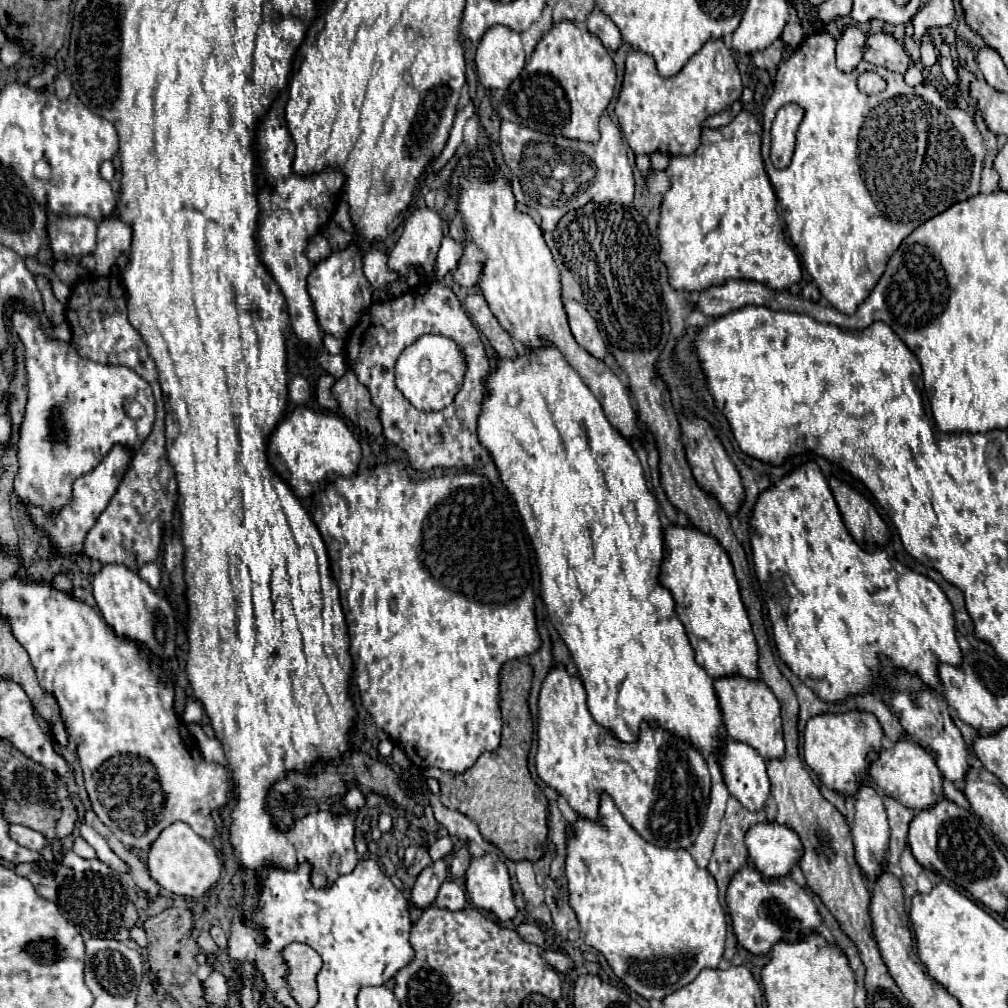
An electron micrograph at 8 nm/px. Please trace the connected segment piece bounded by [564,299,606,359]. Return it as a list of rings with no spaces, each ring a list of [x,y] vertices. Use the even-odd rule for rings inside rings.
[[[564,299],[564,311],[568,315],[570,329],[572,329],[572,335],[574,335],[576,343],[582,349],[586,349],[590,355],[594,355],[596,359],[604,359],[606,345],[604,345],[604,341],[600,337],[598,325],[590,317],[590,313],[574,299]]]

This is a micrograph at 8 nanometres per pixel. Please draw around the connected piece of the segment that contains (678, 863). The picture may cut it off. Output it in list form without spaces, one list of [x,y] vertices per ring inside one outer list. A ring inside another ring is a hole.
[[[602,795],[602,801],[600,801],[600,821],[594,823],[594,821],[588,821],[584,817],[580,817],[576,821],[576,831],[570,833],[570,839],[568,839],[568,857],[566,857],[566,877],[568,877],[568,889],[570,889],[570,905],[572,909],[576,911],[578,915],[578,921],[580,921],[580,927],[584,929],[584,941],[586,945],[598,949],[608,965],[612,967],[612,971],[616,973],[618,979],[622,979],[634,993],[638,993],[640,997],[644,999],[658,999],[658,1001],[664,1001],[666,995],[678,991],[680,987],[688,985],[702,969],[716,969],[722,955],[724,955],[724,939],[726,939],[726,913],[718,901],[718,889],[716,889],[716,881],[712,879],[712,875],[706,871],[706,869],[700,869],[692,855],[688,851],[672,851],[672,849],[666,849],[666,847],[656,847],[648,841],[644,841],[630,825],[628,821],[624,819],[624,815],[616,809],[616,805],[612,803],[612,799],[608,795]],[[620,837],[628,837],[628,843],[620,843]]]

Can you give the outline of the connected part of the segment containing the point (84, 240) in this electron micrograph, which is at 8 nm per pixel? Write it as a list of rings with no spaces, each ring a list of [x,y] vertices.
[[[60,215],[48,225],[48,237],[56,259],[86,257],[96,251],[96,221],[84,215]]]

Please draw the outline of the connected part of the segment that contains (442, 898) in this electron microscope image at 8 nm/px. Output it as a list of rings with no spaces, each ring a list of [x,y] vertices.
[[[444,881],[434,905],[440,909],[448,909],[448,911],[460,911],[466,905],[466,895],[454,881]]]

